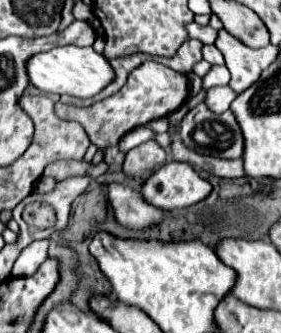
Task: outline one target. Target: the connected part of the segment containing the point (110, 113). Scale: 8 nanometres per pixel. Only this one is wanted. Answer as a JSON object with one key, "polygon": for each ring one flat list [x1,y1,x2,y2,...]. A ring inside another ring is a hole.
{"polygon":[[145,61,135,71,131,71,127,83,111,97,97,101,89,107,75,107,57,103,57,115,67,121,77,121,83,125,85,133,89,135,91,143,97,145,97,149,107,149,111,145,117,145,125,133,129,133,135,127,141,127,153,119,167,117,169,113,177,111,185,99,189,97,189,79,185,73,173,71,157,61]]}

